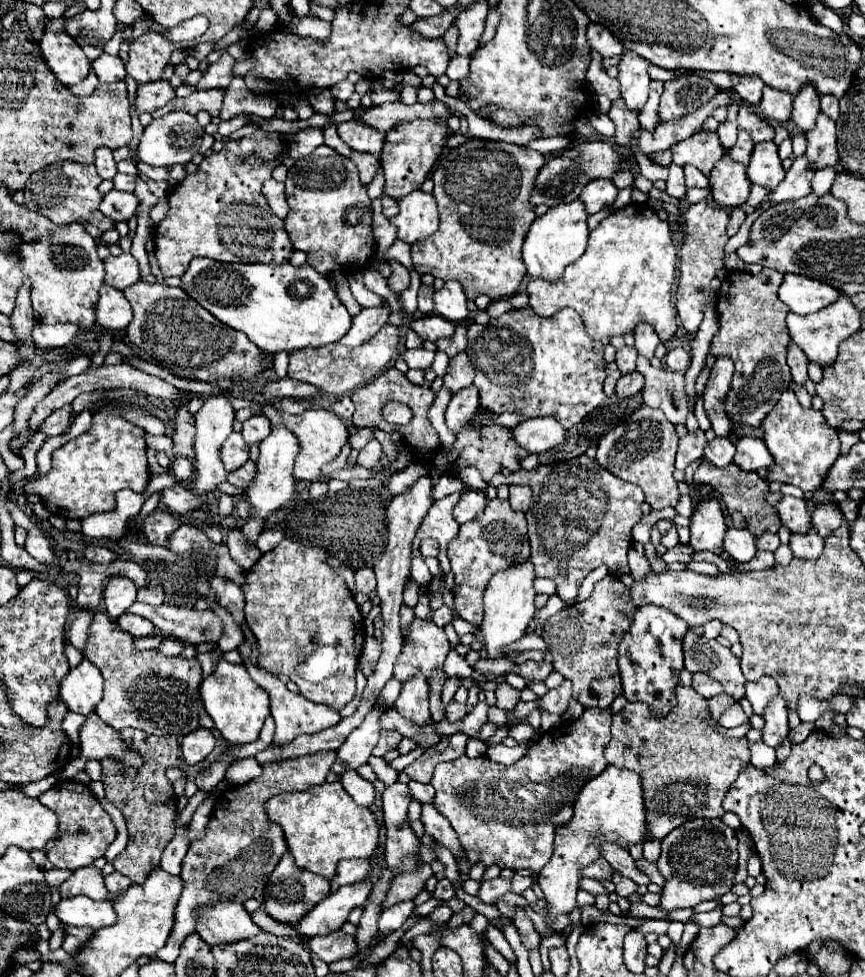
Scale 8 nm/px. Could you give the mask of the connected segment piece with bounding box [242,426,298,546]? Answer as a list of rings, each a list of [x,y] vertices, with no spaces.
[[[272,426],[272,432],[268,438],[264,438],[260,442],[260,456],[256,462],[256,476],[250,482],[250,486],[246,488],[246,500],[250,504],[252,516],[244,522],[242,526],[242,534],[246,538],[248,544],[256,544],[258,536],[264,530],[264,522],[266,518],[278,510],[284,502],[288,502],[294,494],[294,484],[296,480],[292,478],[292,468],[294,468],[294,458],[298,454],[298,440],[294,438],[294,434],[290,434],[290,430],[286,430],[284,426]]]

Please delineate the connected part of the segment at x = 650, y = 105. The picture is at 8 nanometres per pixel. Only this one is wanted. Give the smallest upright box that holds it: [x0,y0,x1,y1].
[638,82,662,132]

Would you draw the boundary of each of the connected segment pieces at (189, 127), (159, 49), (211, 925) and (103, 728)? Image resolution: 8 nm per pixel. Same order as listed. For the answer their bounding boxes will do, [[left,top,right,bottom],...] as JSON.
[[138,112,204,166],[126,32,194,86],[198,902,262,946],[61,714,144,780]]

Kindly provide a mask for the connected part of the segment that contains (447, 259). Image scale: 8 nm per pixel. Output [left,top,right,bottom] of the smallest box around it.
[412,138,546,300]

